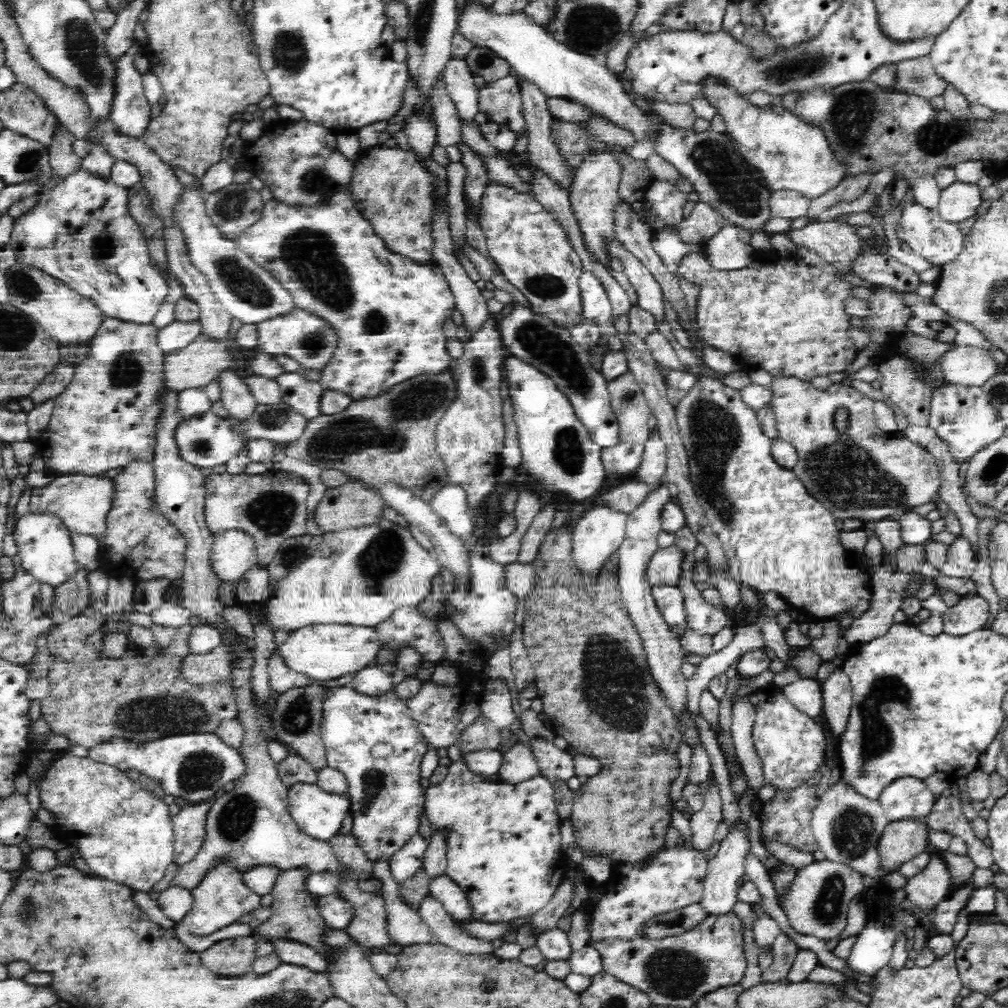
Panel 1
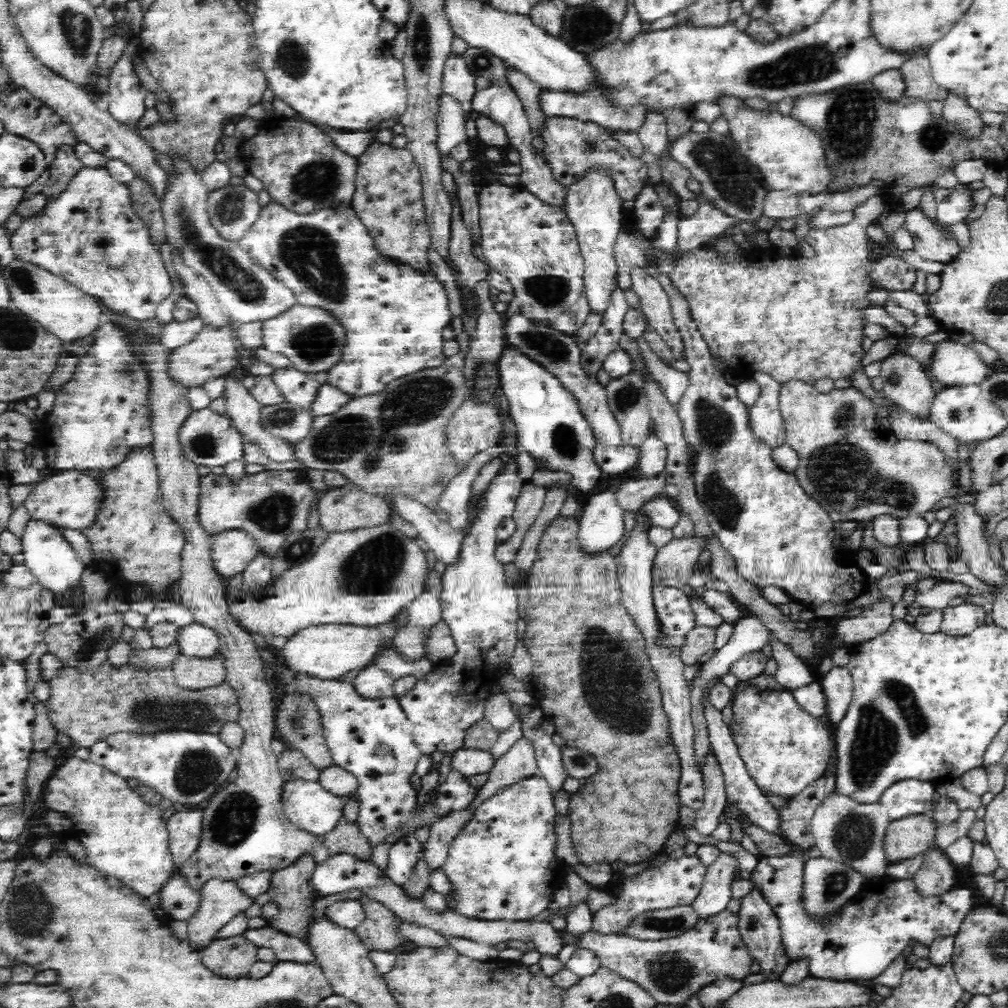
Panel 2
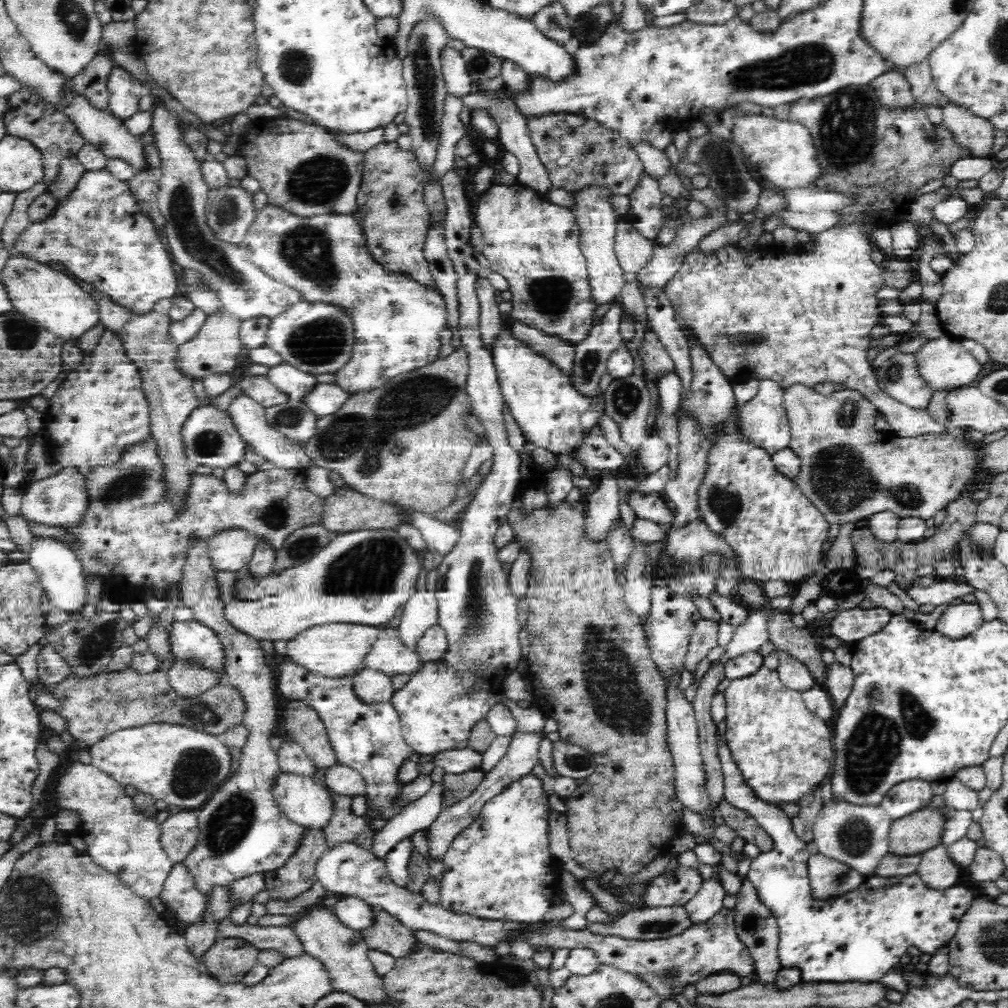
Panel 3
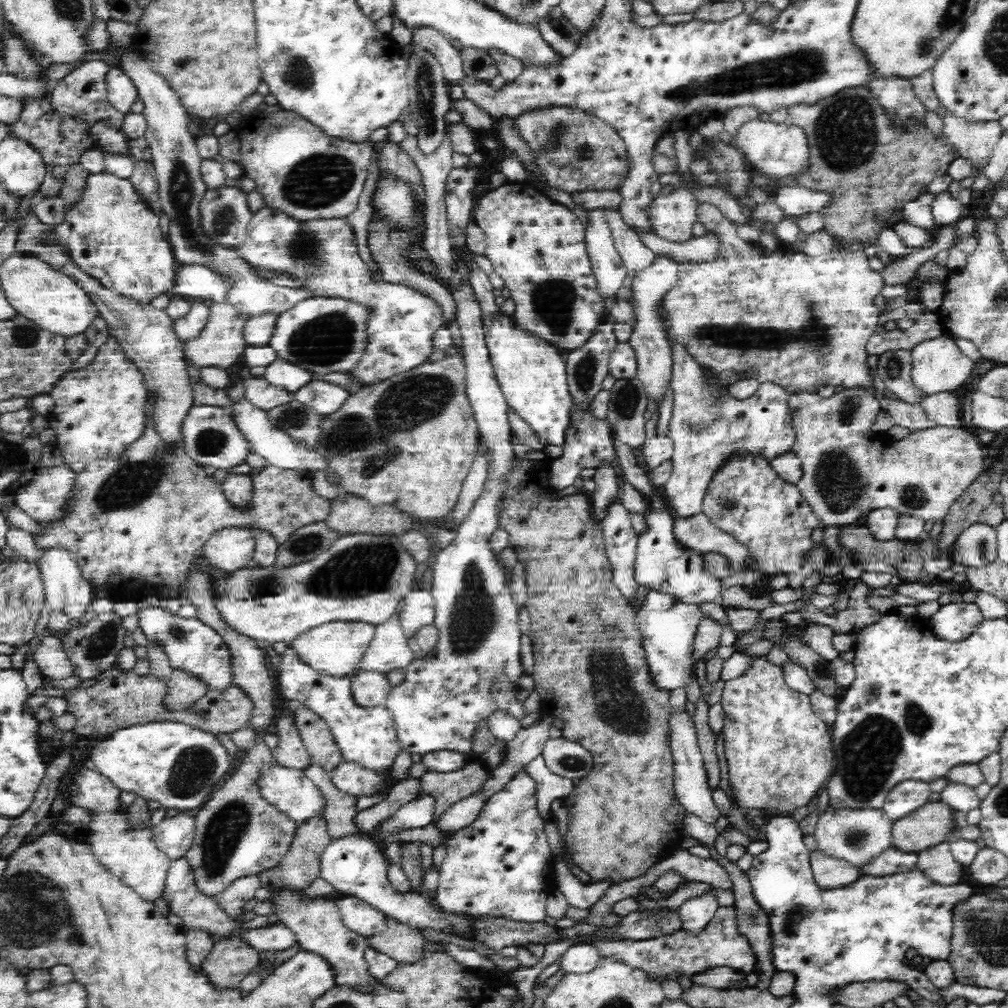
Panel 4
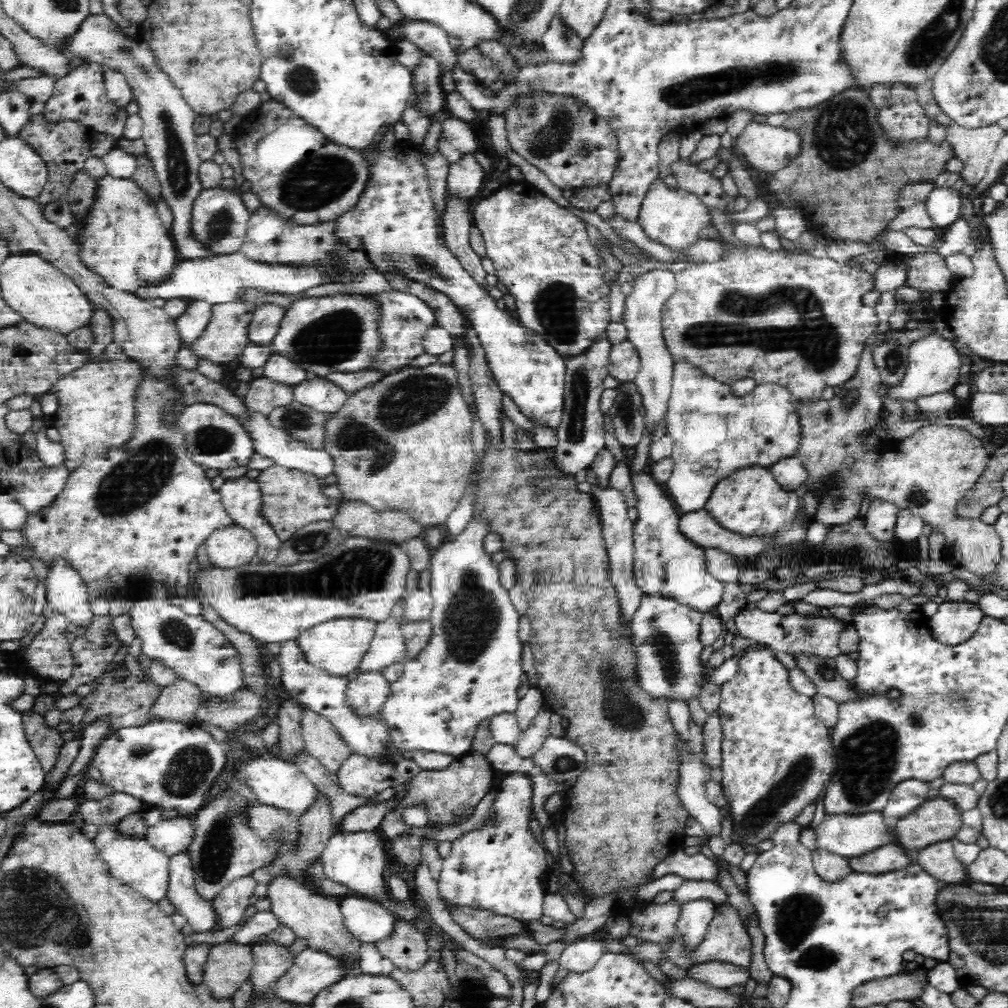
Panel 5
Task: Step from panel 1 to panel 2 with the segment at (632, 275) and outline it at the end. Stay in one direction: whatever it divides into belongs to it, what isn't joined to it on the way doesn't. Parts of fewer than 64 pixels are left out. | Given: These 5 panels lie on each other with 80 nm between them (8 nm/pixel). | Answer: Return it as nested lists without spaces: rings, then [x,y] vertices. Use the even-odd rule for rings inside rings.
[[[631,266],[629,273],[634,294],[640,298],[640,308],[646,313],[649,326],[672,347],[676,360],[682,360],[684,358],[683,340],[675,328],[668,295],[662,285],[656,277],[652,277],[646,271],[646,266],[643,268]]]

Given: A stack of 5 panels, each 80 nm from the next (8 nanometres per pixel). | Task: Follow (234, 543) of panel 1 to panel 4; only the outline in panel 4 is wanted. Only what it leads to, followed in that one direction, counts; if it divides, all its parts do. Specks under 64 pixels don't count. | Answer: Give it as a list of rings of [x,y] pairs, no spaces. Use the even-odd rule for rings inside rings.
[[[246,528],[222,529],[209,538],[202,551],[214,568],[230,574],[246,567],[254,557],[254,534]]]

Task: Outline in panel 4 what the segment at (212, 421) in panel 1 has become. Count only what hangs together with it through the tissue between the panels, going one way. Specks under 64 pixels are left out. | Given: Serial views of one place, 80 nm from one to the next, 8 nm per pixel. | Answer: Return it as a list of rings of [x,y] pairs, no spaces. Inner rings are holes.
[[[195,405],[183,421],[181,434],[185,454],[201,467],[213,466],[228,471],[244,463],[251,453],[250,446],[236,427],[232,414],[220,407]]]

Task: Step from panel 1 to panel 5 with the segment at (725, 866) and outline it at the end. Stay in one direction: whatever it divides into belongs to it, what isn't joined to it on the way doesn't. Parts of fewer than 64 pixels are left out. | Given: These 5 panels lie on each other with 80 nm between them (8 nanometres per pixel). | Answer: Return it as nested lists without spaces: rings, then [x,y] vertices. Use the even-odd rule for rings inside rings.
[[[692,900],[680,906],[680,918],[676,929],[681,936],[685,936],[689,954],[692,954],[695,946],[704,940],[716,910],[717,905],[712,900]]]

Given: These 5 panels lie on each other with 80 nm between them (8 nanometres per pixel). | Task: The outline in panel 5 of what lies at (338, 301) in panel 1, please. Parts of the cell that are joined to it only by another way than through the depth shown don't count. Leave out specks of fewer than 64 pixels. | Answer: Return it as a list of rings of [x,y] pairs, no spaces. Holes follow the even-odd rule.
[[[259,207],[248,220],[247,233],[241,248],[242,254],[252,262],[261,262],[262,264],[281,264],[282,266],[295,266],[300,268],[313,268],[315,272],[319,272],[323,284],[346,284],[346,288],[350,289],[352,282],[360,282],[356,280],[354,271],[350,271],[348,265],[344,265],[344,248],[346,243],[342,241],[342,237],[338,237],[338,223],[334,221],[326,221],[309,225],[298,225],[298,223],[290,221],[290,219],[281,218],[274,210],[266,207]],[[392,287],[389,288],[389,291],[380,291],[379,293],[372,291],[362,295],[365,295],[366,300],[375,302],[379,312],[379,318],[375,324],[379,343],[365,370],[383,374],[385,377],[409,368],[410,364],[414,364],[414,360],[425,353],[424,338],[426,338],[426,332],[430,328],[438,326],[438,317],[434,313],[434,309],[428,303],[422,301],[418,295]]]

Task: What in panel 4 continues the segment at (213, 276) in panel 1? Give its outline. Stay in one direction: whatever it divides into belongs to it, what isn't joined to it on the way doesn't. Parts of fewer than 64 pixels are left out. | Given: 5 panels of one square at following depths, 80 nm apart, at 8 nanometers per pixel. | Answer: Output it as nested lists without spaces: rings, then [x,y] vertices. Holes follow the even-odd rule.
[[[131,46],[119,57],[118,68],[132,78],[138,87],[138,96],[144,104],[142,112],[146,118],[146,142],[152,149],[152,164],[158,183],[159,206],[170,220],[167,240],[172,249],[176,264],[181,266],[200,265],[220,277],[226,287],[225,302],[234,310],[249,318],[262,314],[282,314],[290,310],[301,300],[311,297],[304,289],[282,286],[266,277],[262,277],[252,266],[242,251],[228,245],[214,243],[201,225],[200,202],[208,188],[202,179],[202,157],[198,154],[195,137],[189,132],[191,122],[188,112],[181,105],[178,95],[168,86],[160,75],[150,71],[146,60]]]

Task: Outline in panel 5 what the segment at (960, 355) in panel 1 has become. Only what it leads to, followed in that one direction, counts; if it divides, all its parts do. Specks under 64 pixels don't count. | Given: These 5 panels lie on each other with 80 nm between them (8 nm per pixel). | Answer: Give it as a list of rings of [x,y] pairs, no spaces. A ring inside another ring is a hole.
[[[939,334],[924,336],[918,342],[912,342],[908,347],[908,368],[904,380],[900,386],[887,388],[886,394],[891,400],[914,400],[922,396],[938,394],[939,392],[951,391],[957,385],[963,382],[962,358],[958,348],[954,346],[953,341],[946,339]]]

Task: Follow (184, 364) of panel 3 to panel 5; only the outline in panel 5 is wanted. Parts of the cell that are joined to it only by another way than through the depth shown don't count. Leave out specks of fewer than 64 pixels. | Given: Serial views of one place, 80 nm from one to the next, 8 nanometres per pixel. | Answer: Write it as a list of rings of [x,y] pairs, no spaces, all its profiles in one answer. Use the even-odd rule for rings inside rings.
[[[235,300],[224,304],[213,304],[212,314],[206,328],[202,334],[198,335],[197,339],[194,339],[194,342],[189,343],[191,354],[200,362],[206,360],[206,362],[214,362],[220,366],[236,360],[250,343],[247,337],[247,328],[253,312],[254,310],[248,306]]]

